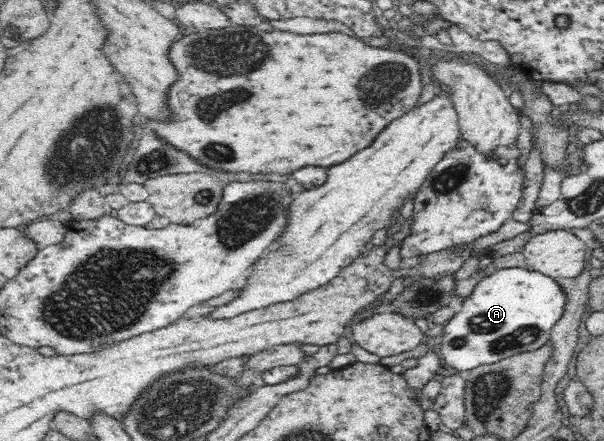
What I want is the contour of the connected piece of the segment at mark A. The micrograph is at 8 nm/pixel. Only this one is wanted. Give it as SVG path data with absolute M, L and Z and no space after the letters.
M499 268L478 280L472 294L464 298L457 306L455 315L444 325L441 358L449 368L457 370L457 374L466 375L469 370L494 364L520 352L535 350L550 340L551 332L555 324L563 318L566 306L567 293L558 283L558 279L530 268Z

